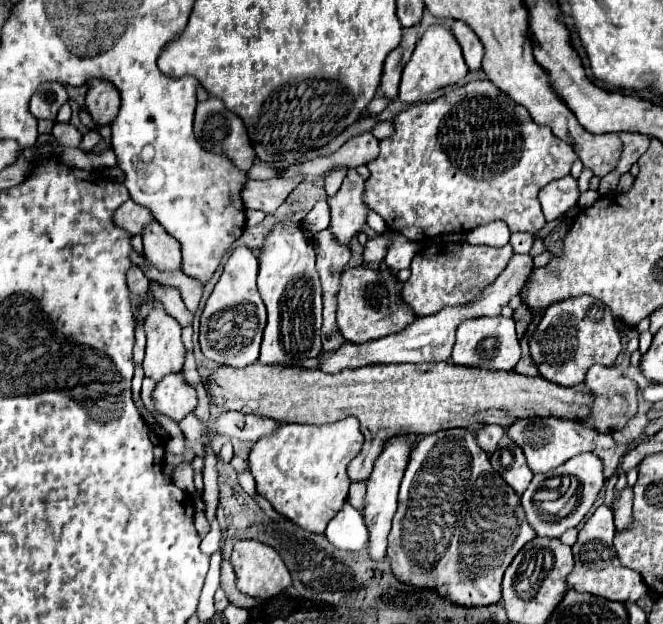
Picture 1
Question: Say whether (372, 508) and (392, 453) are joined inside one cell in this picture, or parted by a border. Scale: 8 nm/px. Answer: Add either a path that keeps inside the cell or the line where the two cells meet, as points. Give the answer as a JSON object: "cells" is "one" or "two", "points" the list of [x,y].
{"cells":"one","points":[[381,464]]}

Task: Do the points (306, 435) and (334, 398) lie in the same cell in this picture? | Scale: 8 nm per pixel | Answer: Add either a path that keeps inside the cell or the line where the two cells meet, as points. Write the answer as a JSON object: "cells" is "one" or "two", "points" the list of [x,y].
{"cells":"two","points":[[280,423],[323,425],[354,416],[359,421],[360,429],[364,436],[364,444],[360,455],[348,465],[348,475],[352,483]]}

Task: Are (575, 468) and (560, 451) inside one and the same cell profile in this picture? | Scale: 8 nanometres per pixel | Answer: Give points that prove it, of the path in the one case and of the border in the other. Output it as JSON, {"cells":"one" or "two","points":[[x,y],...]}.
{"cells":"two","points":[[534,474],[553,471],[578,453],[596,453]]}

